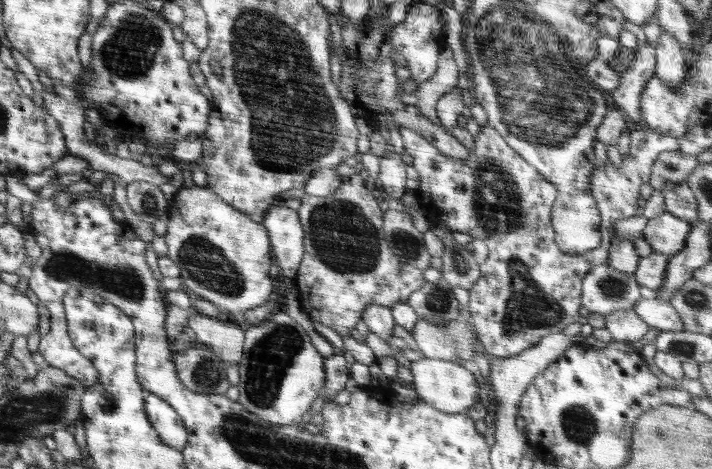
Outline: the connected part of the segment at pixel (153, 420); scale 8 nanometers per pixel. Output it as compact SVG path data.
M147 393L145 401L146 417L152 428L160 435L160 440L172 448L182 450L188 440L188 430L180 415L169 402L154 394Z

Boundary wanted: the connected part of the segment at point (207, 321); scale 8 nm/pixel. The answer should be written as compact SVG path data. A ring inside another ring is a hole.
M199 312L188 318L187 326L195 332L195 340L212 348L222 363L226 363L226 368L238 364L242 359L245 325L238 319L225 323Z

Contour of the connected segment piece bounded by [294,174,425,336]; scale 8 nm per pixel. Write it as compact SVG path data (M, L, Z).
M358 174L348 177L342 180L340 189L336 190L329 198L305 194L302 196L300 208L297 210L305 234L303 238L304 253L298 274L294 278L294 283L300 296L300 304L302 304L304 312L310 318L315 318L328 326L328 328L334 329L340 336L351 334L351 330L356 328L357 322L362 318L362 313L364 313L364 309L368 305L374 304L392 308L392 305L396 305L400 301L406 303L408 302L408 295L412 294L412 291L418 290L425 281L423 271L420 268L409 266L407 263L401 263L400 258L396 254L393 254L393 251L390 249L382 230L384 211L380 209L378 201L373 196L373 192L367 190L365 180Z

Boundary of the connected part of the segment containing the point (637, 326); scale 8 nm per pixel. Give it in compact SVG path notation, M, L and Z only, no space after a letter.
M616 310L612 314L604 314L604 317L606 330L615 341L638 341L651 329L634 310Z

